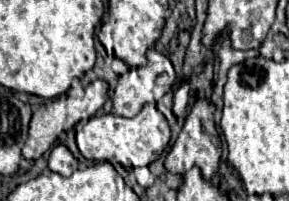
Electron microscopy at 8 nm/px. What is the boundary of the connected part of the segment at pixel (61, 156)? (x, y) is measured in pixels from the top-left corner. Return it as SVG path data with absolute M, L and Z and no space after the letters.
M56 145L50 151L50 157L48 157L48 169L56 171L56 173L60 173L64 177L70 177L78 169L78 161L76 161L76 157L70 153L70 149L66 145Z

